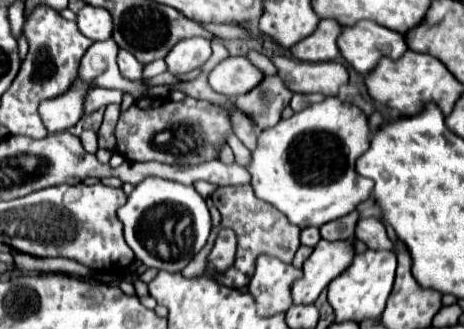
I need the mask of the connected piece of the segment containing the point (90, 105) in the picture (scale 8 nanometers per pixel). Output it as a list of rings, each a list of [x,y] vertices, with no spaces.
[[[98,86],[88,88],[86,98],[84,98],[84,114],[92,114],[110,102],[122,102],[122,94],[124,92],[120,90],[104,90]]]

